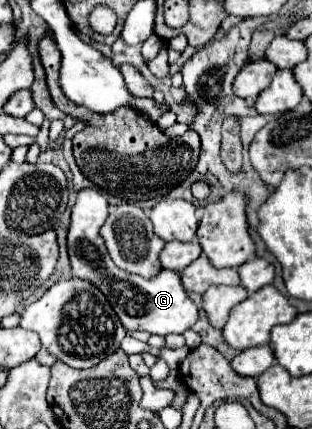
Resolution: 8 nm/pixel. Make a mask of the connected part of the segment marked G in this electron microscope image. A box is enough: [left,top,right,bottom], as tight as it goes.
[67,189,199,335]

